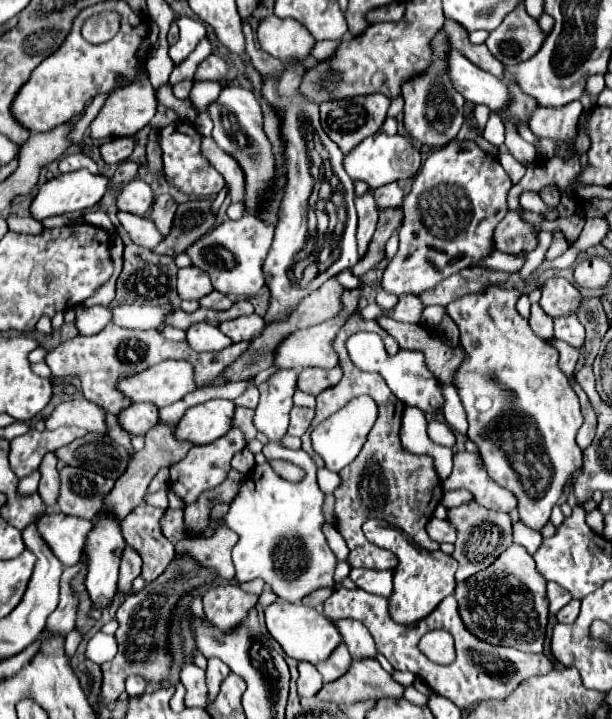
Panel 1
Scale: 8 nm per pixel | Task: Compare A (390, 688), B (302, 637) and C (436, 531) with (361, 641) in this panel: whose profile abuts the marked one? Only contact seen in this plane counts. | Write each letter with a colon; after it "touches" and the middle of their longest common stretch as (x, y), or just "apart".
A: touches (364, 657)
B: touches (338, 631)
C: apart

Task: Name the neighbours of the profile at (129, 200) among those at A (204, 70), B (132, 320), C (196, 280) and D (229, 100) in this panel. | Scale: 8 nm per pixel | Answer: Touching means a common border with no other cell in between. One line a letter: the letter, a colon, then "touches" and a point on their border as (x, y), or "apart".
A: apart
B: apart
C: apart
D: apart

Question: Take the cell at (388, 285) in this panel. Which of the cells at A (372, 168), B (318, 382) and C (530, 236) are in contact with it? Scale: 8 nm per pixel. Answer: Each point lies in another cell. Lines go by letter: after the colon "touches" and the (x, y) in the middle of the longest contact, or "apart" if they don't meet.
A: touches (418, 170)
B: apart
C: touches (496, 228)

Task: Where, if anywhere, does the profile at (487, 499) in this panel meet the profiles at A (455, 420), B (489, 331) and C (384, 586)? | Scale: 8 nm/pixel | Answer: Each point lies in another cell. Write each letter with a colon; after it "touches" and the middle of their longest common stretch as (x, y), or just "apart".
A: apart
B: touches (496, 481)
C: apart

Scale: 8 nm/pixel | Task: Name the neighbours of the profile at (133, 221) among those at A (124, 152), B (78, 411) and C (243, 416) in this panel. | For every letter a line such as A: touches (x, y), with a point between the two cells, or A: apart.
A: apart
B: apart
C: apart

